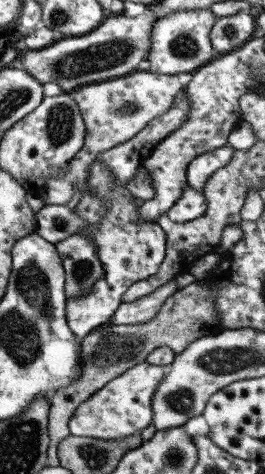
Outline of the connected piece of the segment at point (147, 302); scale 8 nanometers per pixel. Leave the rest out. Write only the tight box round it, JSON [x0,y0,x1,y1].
[108,270,197,326]

